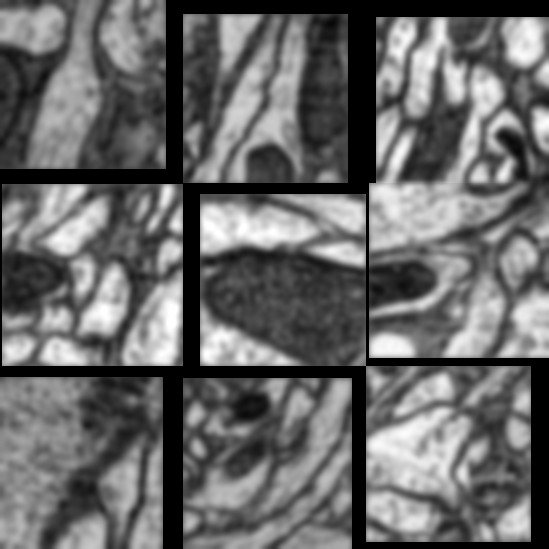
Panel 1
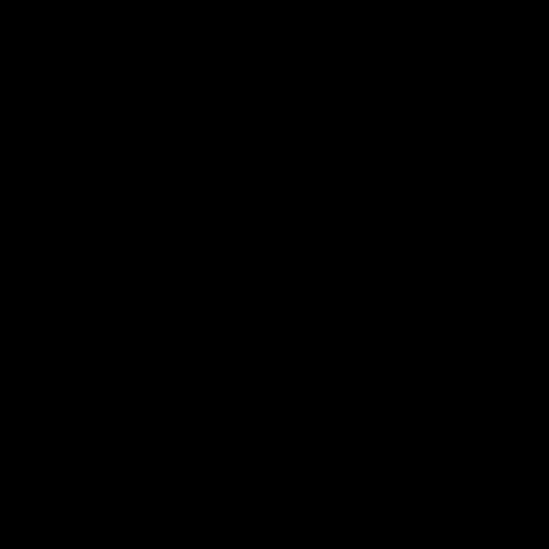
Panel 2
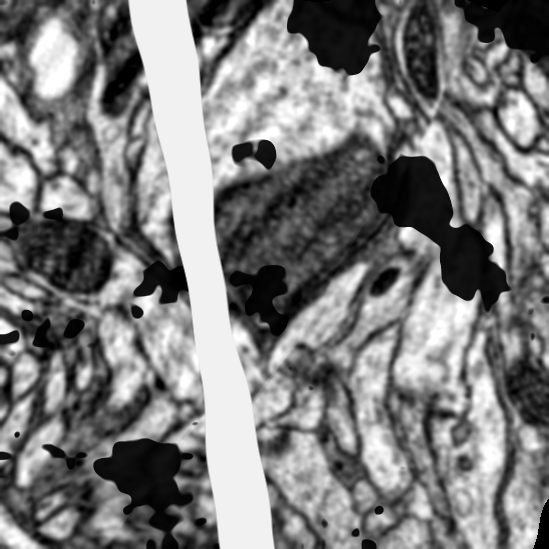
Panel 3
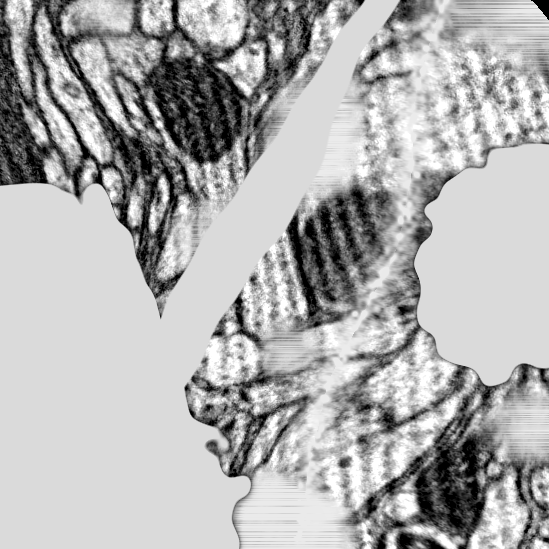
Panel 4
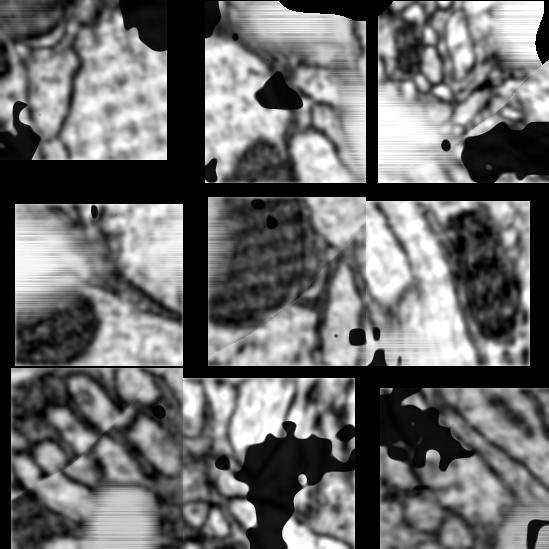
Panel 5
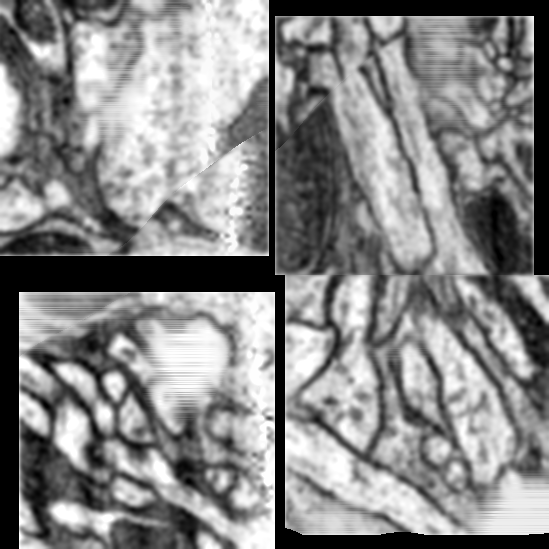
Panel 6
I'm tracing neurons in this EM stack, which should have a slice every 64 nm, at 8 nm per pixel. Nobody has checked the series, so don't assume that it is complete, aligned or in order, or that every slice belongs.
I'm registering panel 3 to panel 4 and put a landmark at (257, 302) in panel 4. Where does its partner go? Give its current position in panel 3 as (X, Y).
(178, 376)

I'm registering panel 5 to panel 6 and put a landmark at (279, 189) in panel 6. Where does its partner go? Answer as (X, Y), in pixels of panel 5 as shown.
(256, 242)

